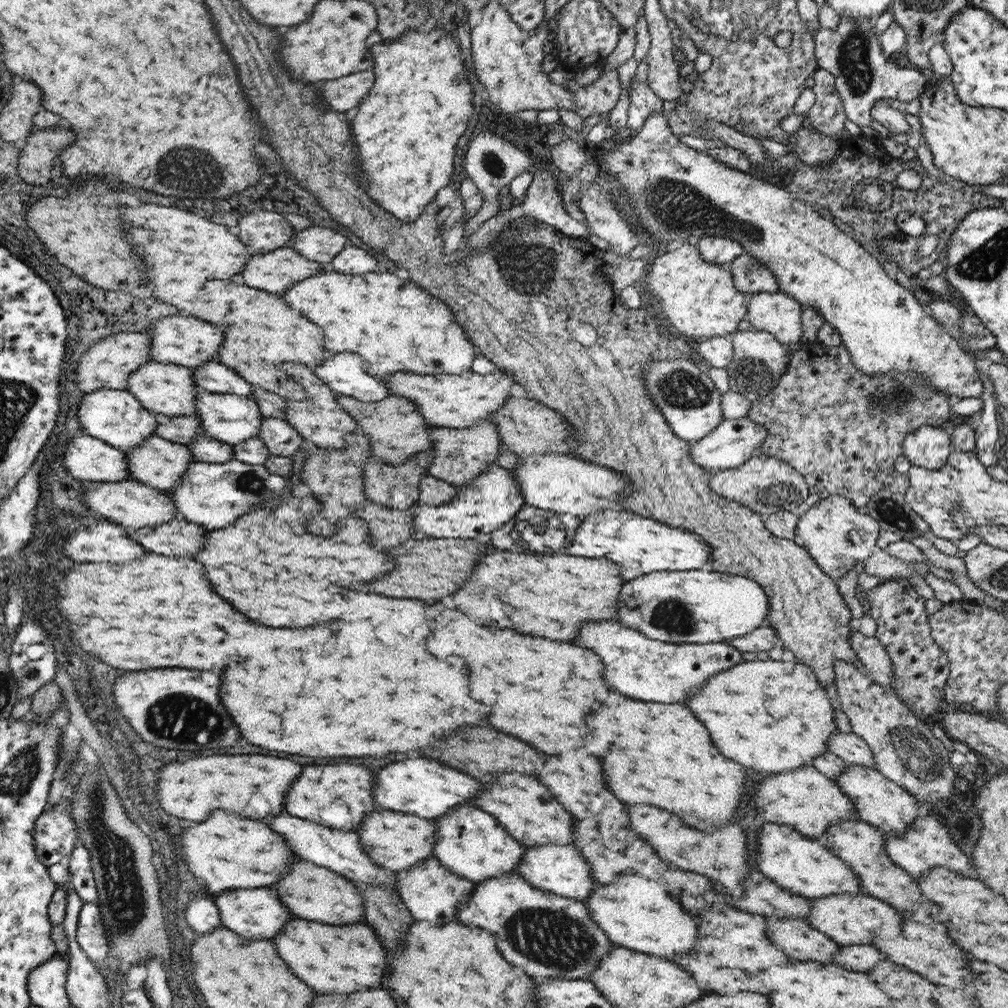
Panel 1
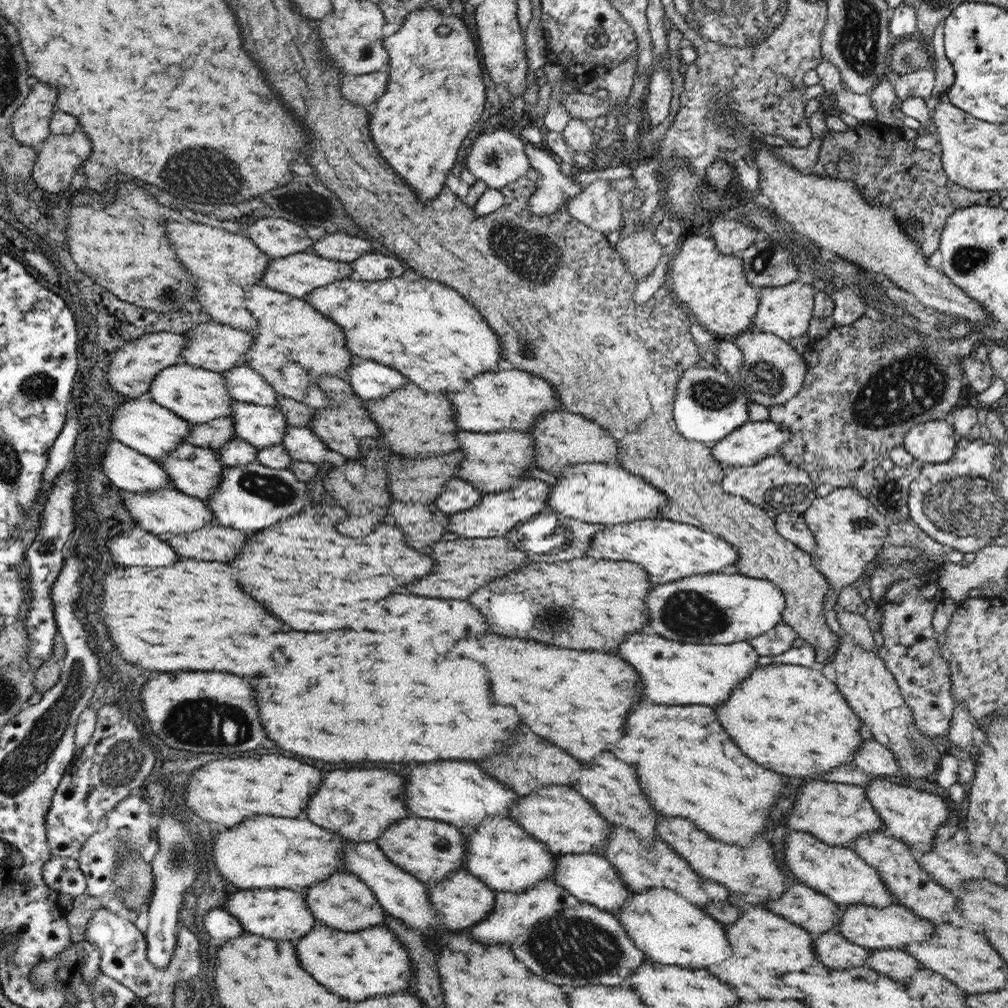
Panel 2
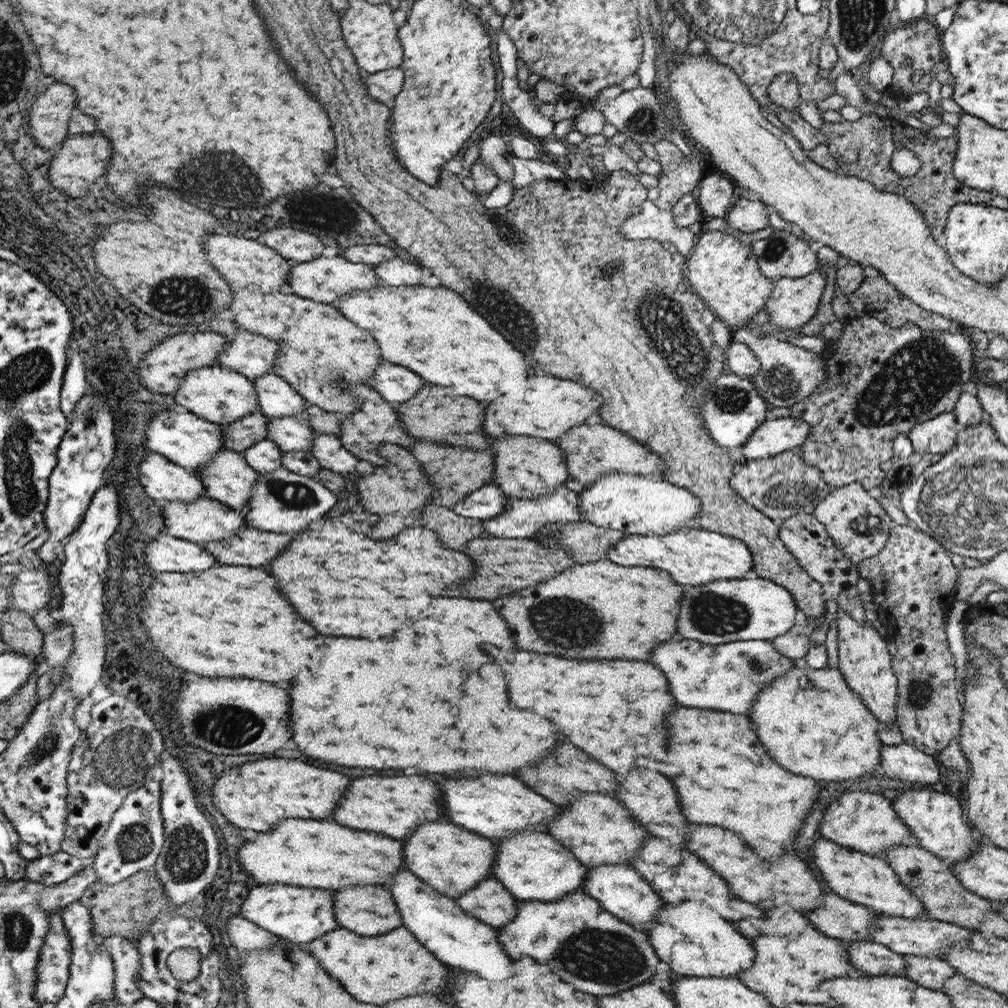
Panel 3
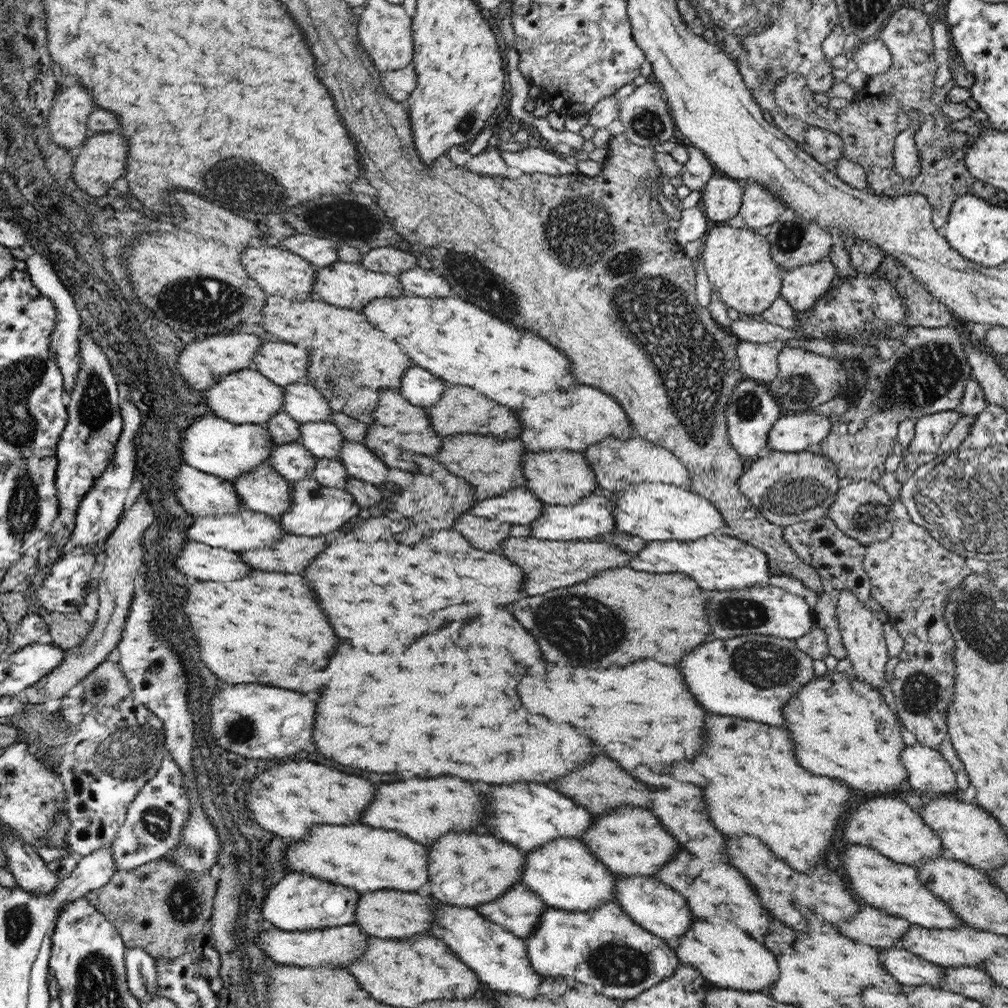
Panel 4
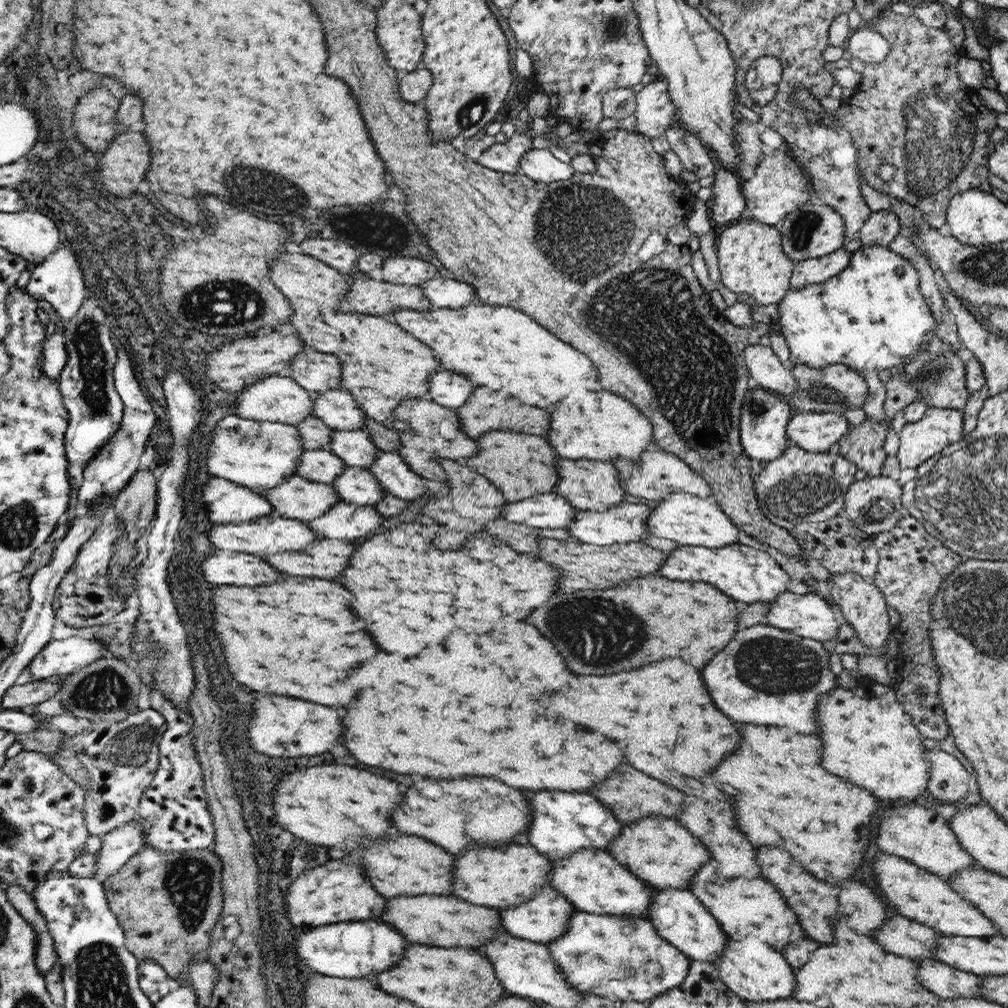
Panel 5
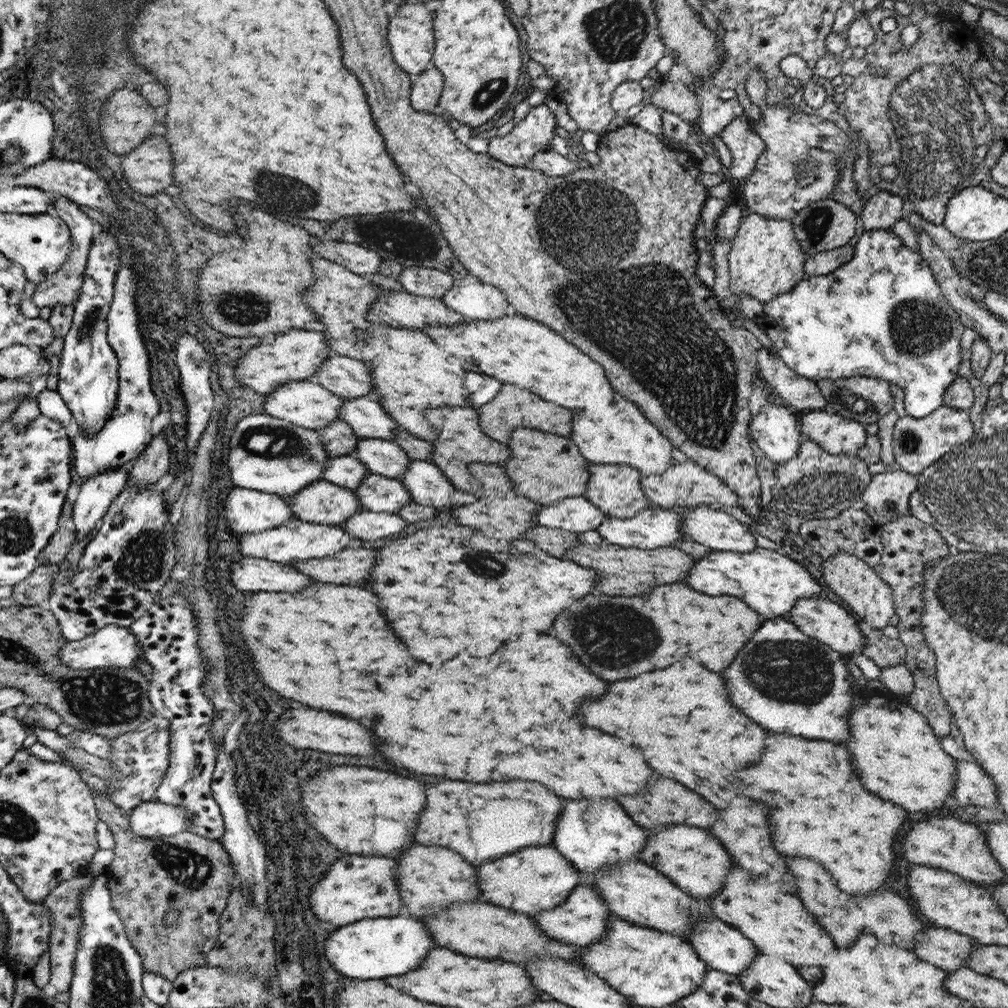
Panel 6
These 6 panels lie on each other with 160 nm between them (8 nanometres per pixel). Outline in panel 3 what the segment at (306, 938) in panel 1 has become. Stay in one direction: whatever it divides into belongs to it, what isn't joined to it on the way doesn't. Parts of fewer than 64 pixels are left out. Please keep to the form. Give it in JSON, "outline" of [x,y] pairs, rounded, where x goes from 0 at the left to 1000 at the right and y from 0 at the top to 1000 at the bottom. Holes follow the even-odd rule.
{"outline":[[[401,919],[373,930],[356,929],[336,920],[307,937],[308,946],[313,952],[319,952],[319,958],[327,968],[337,972],[343,984],[351,984],[355,992],[363,992],[363,996],[379,998],[403,990],[403,986],[438,986],[444,980],[444,968],[448,968],[448,962],[433,952]]]}

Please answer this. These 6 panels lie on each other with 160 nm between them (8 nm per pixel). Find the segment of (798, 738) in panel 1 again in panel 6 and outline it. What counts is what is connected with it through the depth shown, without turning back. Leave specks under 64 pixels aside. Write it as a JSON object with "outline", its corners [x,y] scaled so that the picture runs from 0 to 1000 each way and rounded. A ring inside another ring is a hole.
{"outline":[[[884,688],[882,691],[873,691],[869,689],[859,697],[844,702],[842,723],[844,731],[843,734],[841,734],[841,745],[845,746],[845,758],[847,758],[847,762],[849,762],[849,768],[851,768],[853,774],[855,774],[855,778],[863,786],[867,786],[867,788],[871,788],[873,792],[898,802],[902,807],[905,806],[907,810],[916,808],[915,806],[917,806],[917,804],[931,804],[931,802],[935,802],[935,800],[942,794],[942,791],[945,790],[949,775],[949,756],[935,743],[935,740],[933,739],[934,732],[928,730],[928,726],[925,724],[923,717],[921,717],[919,712],[916,711],[916,708],[909,706],[909,704],[903,701],[896,691],[889,688]]]}

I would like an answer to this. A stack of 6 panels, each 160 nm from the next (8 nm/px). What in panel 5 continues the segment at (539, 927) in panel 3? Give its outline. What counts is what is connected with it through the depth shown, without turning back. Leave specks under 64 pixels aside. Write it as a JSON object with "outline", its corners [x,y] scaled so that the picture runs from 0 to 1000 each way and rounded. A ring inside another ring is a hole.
{"outline":[[[571,904],[564,913],[562,926],[542,937],[562,972],[580,985],[608,990],[609,993],[644,995],[666,980],[675,979],[684,968],[687,952],[657,930],[648,915],[641,911],[620,908],[599,908]]]}

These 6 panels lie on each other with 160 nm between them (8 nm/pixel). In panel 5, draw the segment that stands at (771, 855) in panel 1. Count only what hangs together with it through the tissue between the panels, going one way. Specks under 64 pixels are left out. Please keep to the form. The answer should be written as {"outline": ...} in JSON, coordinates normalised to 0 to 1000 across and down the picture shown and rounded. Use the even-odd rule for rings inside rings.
{"outline":[[[873,847],[864,860],[871,877],[871,883],[873,883],[874,892],[879,893],[881,899],[887,899],[891,903],[891,907],[912,915],[912,917],[917,917],[919,920],[925,921],[927,925],[933,925],[936,929],[982,930],[990,928],[985,915],[978,911],[970,901],[966,901],[960,893],[954,893],[954,889],[950,889],[946,883],[942,883],[938,871],[911,861],[892,849],[883,847]]]}

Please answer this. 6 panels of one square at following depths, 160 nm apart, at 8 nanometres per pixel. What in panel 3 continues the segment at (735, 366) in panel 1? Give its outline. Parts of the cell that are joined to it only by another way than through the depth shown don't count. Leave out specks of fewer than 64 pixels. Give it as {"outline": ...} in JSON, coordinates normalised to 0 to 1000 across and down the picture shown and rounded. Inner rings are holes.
{"outline":[[[734,324],[727,328],[726,338],[741,341],[753,355],[754,369],[744,376],[764,407],[783,405],[798,398],[798,396],[802,396],[802,393],[806,392],[809,386],[812,386],[812,382],[821,374],[820,361],[815,351],[788,343],[782,338],[771,336],[768,332],[765,334],[752,333],[741,325]]]}

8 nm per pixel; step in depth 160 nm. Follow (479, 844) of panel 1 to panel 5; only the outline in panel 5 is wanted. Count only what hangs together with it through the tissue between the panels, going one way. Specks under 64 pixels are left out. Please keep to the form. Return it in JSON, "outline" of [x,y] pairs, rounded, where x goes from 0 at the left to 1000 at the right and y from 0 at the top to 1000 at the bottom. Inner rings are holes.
{"outline":[[[583,841],[569,845],[563,851],[547,854],[548,866],[544,879],[556,885],[573,904],[643,911],[645,898],[648,897],[648,880],[629,869],[605,845],[595,841]]]}

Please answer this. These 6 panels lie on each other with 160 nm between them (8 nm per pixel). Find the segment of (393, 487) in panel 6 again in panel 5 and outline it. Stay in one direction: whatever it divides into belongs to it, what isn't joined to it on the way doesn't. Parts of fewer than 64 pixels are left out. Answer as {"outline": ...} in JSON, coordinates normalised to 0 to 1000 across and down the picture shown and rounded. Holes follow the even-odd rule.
{"outline":[[[344,462],[329,482],[339,497],[359,502],[371,503],[386,490],[369,468],[357,463]]]}

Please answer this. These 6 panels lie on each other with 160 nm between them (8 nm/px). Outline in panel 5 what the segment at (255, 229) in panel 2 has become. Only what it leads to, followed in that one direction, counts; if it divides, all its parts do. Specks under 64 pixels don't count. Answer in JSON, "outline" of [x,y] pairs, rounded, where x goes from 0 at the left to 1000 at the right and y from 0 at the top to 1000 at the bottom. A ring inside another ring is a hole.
{"outline":[[[304,237],[298,242],[303,253],[311,254],[329,266],[335,267],[339,272],[349,272],[355,266],[355,250],[342,240],[327,237]]]}

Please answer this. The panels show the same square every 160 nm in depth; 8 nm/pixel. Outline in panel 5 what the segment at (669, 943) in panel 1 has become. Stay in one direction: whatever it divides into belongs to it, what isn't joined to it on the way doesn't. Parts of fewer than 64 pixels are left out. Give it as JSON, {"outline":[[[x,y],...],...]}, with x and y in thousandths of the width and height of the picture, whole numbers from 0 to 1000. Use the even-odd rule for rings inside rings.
{"outline":[[[744,928],[734,933],[722,929],[720,936],[717,944],[706,956],[712,961],[716,974],[729,988],[738,993],[748,994],[779,992],[786,989],[789,983],[788,961],[777,945]]]}

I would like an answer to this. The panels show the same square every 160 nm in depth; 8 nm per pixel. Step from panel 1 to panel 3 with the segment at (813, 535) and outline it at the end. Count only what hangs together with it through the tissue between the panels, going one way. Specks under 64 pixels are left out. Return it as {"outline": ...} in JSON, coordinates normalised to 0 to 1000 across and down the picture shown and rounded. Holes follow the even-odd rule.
{"outline":[[[853,479],[829,483],[810,502],[808,514],[821,527],[827,540],[836,546],[846,561],[871,550],[880,539],[882,528],[890,520],[877,507],[873,498],[861,491]]]}

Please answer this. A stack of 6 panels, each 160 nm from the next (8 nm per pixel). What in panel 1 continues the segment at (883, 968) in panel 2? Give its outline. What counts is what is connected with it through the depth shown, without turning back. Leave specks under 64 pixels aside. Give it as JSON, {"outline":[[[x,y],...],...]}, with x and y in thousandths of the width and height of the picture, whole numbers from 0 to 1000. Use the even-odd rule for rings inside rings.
{"outline":[[[834,938],[834,941],[826,948],[826,956],[849,964],[859,965],[867,962],[872,954],[877,953],[880,946],[873,944],[867,938]]]}

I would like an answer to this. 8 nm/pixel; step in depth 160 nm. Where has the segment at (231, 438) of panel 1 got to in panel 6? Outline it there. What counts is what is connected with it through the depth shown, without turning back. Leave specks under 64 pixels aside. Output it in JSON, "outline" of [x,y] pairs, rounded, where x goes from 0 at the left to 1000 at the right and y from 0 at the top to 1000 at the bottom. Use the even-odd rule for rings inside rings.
{"outline":[[[357,435],[353,447],[347,452],[357,456],[369,470],[395,475],[402,470],[407,454],[395,444],[391,437]]]}

